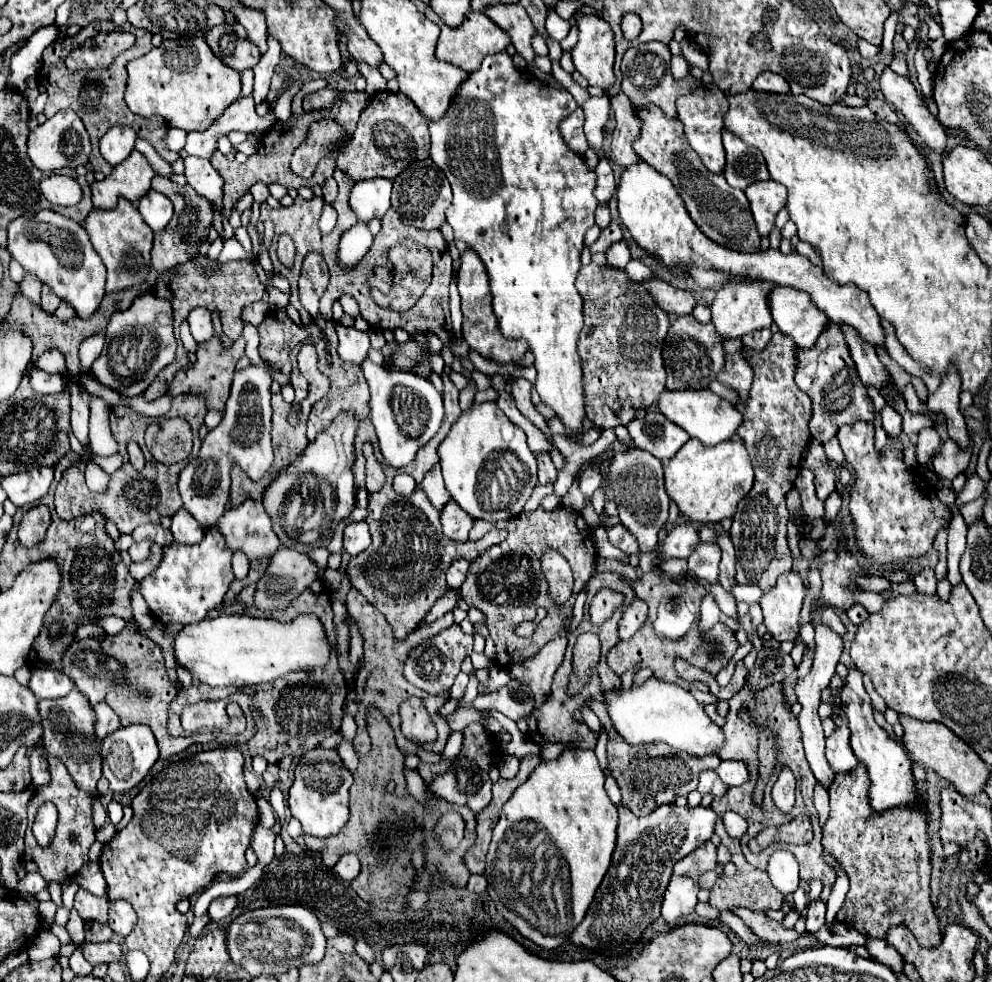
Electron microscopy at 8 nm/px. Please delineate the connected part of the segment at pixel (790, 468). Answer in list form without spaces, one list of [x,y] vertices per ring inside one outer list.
[[[774,333],[764,351],[744,355],[754,369],[754,381],[748,399],[738,399],[734,405],[744,417],[736,433],[744,441],[756,473],[754,487],[738,503],[730,529],[730,539],[738,557],[736,583],[756,585],[764,593],[776,585],[778,575],[792,569],[792,557],[786,543],[786,523],[790,517],[786,493],[800,475],[800,459],[804,447],[810,443],[808,421],[812,417],[812,401],[794,383],[796,351],[798,347],[788,335]]]

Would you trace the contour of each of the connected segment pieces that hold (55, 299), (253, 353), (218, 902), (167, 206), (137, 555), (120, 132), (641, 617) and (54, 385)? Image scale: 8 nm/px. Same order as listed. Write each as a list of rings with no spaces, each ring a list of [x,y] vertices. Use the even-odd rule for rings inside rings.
[[[42,285],[42,307],[46,311],[54,311],[60,303],[62,303],[62,299],[48,285]]]
[[[246,325],[242,337],[246,339],[246,357],[252,361],[252,365],[258,365],[262,359],[258,355],[258,331],[256,331],[256,327]]]
[[[230,895],[230,897],[218,897],[218,899],[214,899],[214,901],[210,903],[208,913],[210,913],[212,921],[220,921],[220,919],[228,917],[228,915],[234,911],[236,905],[238,905],[238,897],[236,897],[236,895]]]
[[[150,189],[144,197],[140,197],[138,211],[152,231],[162,231],[172,219],[172,201],[166,195]]]
[[[144,539],[144,541],[140,541],[140,543],[134,543],[132,547],[130,547],[130,557],[132,557],[132,561],[144,561],[148,555],[150,555],[150,547],[152,547],[152,541],[150,539]]]
[[[116,125],[100,139],[100,153],[114,167],[114,165],[122,163],[134,151],[136,139],[138,139],[138,135],[132,127]]]
[[[634,599],[630,607],[624,609],[624,615],[620,619],[620,639],[628,641],[634,637],[634,633],[644,625],[648,619],[648,607],[642,599]]]
[[[32,369],[32,377],[30,377],[32,387],[38,393],[62,393],[66,391],[66,381],[62,379],[62,375],[48,375],[44,371],[36,371]]]

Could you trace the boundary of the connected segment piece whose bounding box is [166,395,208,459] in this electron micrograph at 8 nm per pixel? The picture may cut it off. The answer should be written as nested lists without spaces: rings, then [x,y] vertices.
[[[180,395],[180,397],[174,399],[172,411],[166,415],[166,417],[174,417],[174,415],[184,417],[184,419],[188,419],[188,423],[192,425],[194,443],[196,443],[196,445],[194,445],[194,451],[192,451],[190,459],[194,459],[194,457],[198,455],[198,447],[200,447],[198,429],[200,429],[200,425],[204,423],[204,415],[206,415],[206,413],[208,413],[208,407],[206,407],[206,403],[204,403],[202,397],[198,397],[198,395]]]

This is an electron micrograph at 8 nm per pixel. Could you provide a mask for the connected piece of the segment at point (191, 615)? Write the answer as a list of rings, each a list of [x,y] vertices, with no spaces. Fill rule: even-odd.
[[[208,529],[206,537],[196,545],[172,543],[164,547],[164,559],[160,567],[142,581],[142,595],[160,623],[198,623],[206,617],[208,609],[222,603],[230,583],[232,573],[232,551],[224,543],[224,535],[218,529]]]

